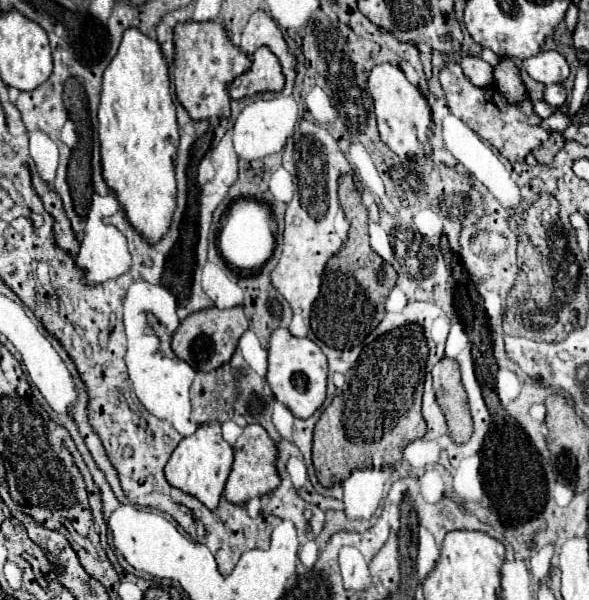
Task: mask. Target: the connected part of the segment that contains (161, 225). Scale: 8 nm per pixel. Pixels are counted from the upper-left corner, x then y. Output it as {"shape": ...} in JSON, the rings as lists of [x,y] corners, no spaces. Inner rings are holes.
{"shape":[[[126,29],[120,49],[112,63],[104,71],[102,81],[102,101],[98,109],[98,135],[100,135],[100,157],[102,175],[110,191],[116,193],[118,203],[126,211],[126,219],[134,231],[144,237],[150,245],[156,245],[170,229],[172,215],[176,211],[176,177],[174,177],[174,157],[178,147],[178,125],[176,109],[170,97],[168,67],[164,63],[160,45],[138,29]]]}

